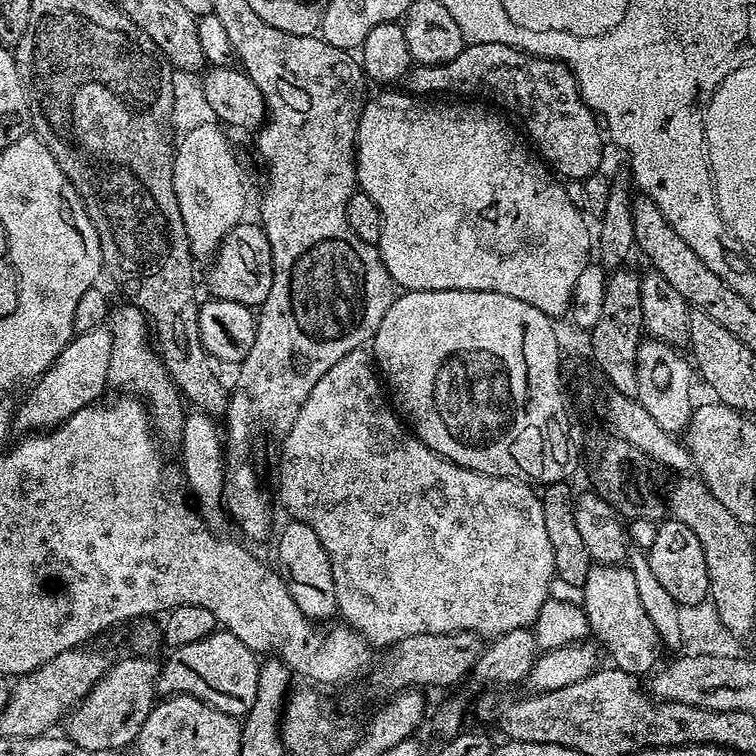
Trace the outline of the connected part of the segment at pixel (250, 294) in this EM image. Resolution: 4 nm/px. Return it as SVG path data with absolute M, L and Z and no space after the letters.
M241 222L233 226L221 242L214 256L216 265L208 272L208 288L215 299L238 302L256 310L266 302L266 294L270 294L272 255L263 228L259 223L248 223Z

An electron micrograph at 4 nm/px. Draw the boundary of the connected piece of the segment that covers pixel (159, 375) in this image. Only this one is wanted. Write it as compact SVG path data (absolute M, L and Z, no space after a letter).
M123 303L111 309L106 321L107 328L112 332L109 385L113 389L120 388L116 390L121 393L131 394L143 401L149 417L154 418L154 432L161 441L179 441L180 435L183 434L183 422L186 415L180 390L172 381L171 374L166 370L163 360L160 359L159 351L150 339L149 317L145 316L135 304Z

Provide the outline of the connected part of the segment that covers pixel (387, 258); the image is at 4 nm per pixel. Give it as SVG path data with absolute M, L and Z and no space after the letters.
M396 90L377 92L380 93L373 100L371 97L365 103L356 127L356 182L359 191L369 195L381 211L381 238L378 247L382 262L391 274L392 281L401 289L414 292L438 290L497 292L506 294L510 298L518 298L518 302L530 302L530 306L538 306L538 310L542 310L542 314L547 316L553 318L559 318L562 314L564 316L569 311L578 276L590 263L588 255L593 255L594 232L592 228L588 229L588 224L584 221L585 213L570 202L567 187L559 179L554 178L543 159L537 158L531 151L528 153L519 144L521 133L519 131L516 133L512 129L511 122L507 120L509 117L493 110L484 102L447 104L444 101L447 99L444 98L425 98L411 94L399 96Z

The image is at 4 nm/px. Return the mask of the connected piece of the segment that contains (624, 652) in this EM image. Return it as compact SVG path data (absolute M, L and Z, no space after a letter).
M593 563L590 574L586 574L582 595L588 631L604 643L604 648L612 659L611 663L631 676L647 677L661 663L662 645L660 635L654 630L650 617L647 616L646 610L642 610L638 586L634 583L632 571L619 564Z

